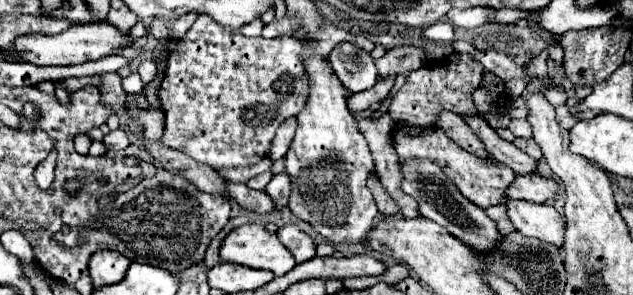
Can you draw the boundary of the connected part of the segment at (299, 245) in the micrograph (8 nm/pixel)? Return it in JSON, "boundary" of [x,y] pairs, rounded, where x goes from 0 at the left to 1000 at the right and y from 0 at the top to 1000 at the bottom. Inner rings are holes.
{"boundary":[[[445,766],[439,780],[439,807],[464,861],[471,895],[493,881],[499,868],[499,834],[496,834],[493,800],[477,786],[471,766]]]}

